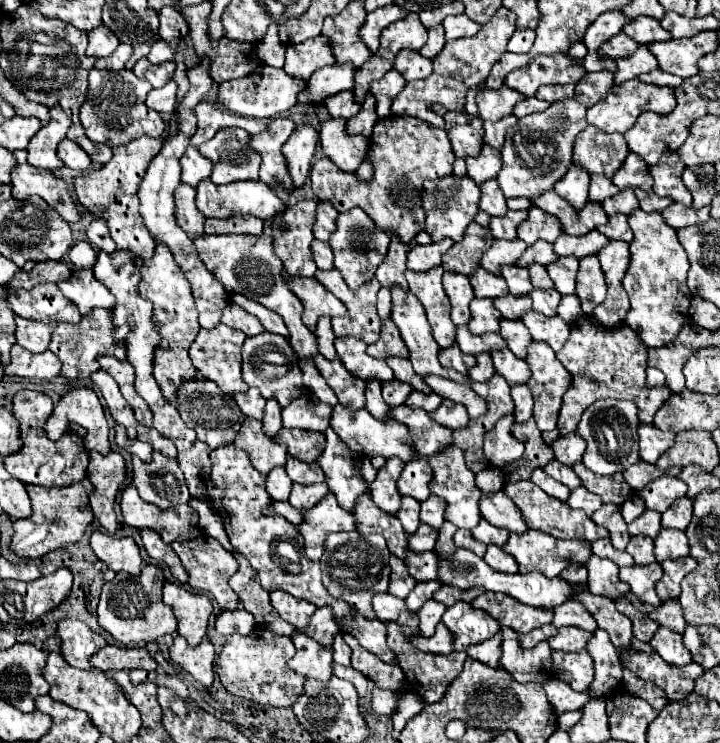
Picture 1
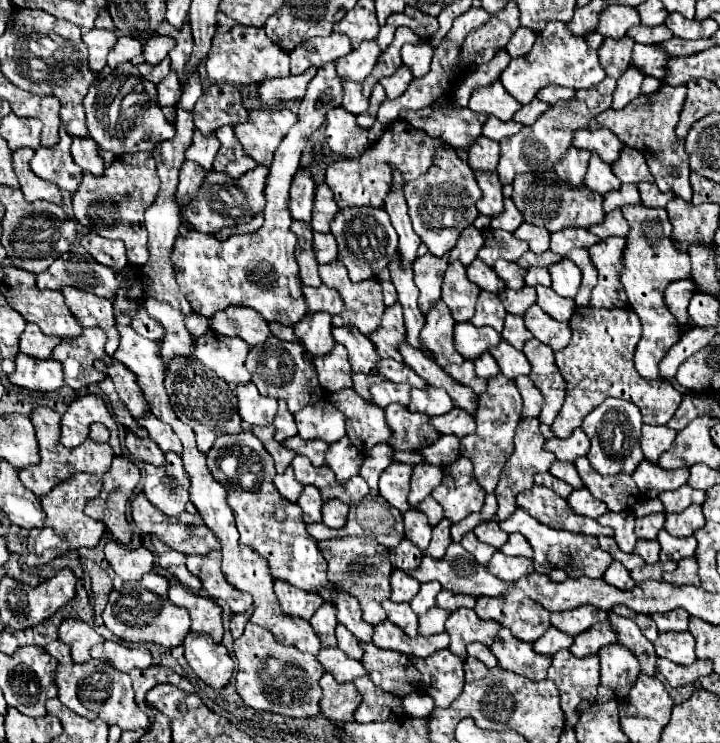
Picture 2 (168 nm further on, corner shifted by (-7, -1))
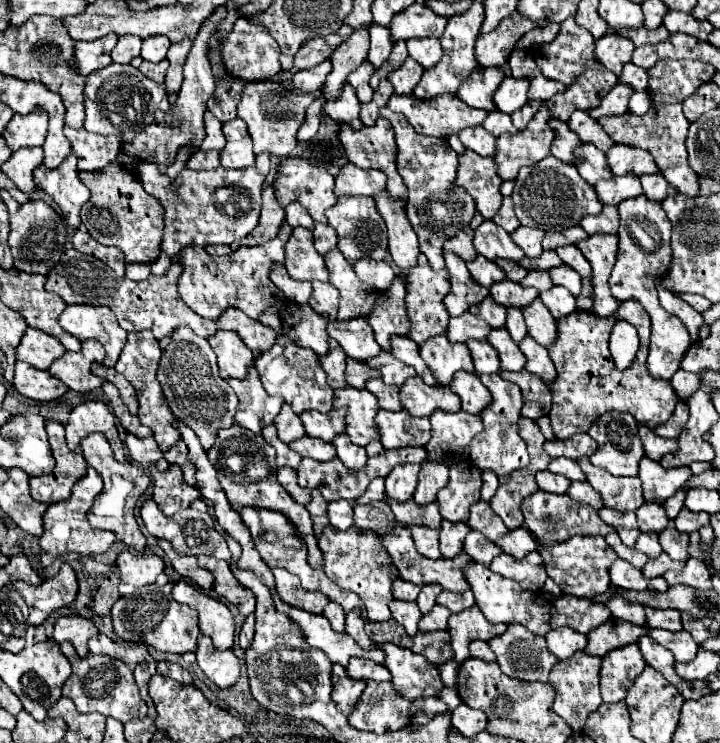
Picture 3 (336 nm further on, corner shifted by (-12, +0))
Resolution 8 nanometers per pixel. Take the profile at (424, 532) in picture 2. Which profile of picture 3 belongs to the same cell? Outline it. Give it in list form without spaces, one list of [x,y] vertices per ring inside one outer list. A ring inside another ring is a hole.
[[[412,524],[408,526],[412,530],[412,538],[416,542],[416,550],[420,554],[424,554],[426,558],[440,558],[440,550],[438,550],[438,532],[428,528],[428,526],[420,526],[420,524]]]

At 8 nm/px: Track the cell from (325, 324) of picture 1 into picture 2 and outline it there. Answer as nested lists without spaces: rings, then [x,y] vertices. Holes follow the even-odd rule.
[[[327,313],[305,315],[297,325],[293,325],[293,331],[313,357],[327,355],[335,347],[335,339],[331,335],[331,315]]]

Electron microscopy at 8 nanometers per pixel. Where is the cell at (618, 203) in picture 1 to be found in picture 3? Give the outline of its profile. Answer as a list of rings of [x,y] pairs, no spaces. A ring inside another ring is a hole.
[[[614,176],[608,182],[598,182],[594,186],[600,202],[608,206],[618,206],[622,200],[636,198],[642,194],[642,186],[638,178],[632,176]]]

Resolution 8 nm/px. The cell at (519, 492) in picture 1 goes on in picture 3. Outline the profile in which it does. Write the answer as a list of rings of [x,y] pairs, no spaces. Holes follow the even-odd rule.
[[[538,490],[532,496],[524,498],[522,514],[524,514],[524,526],[532,534],[536,534],[538,540],[542,540],[544,544],[564,542],[574,534],[580,534],[580,536],[588,536],[588,534],[606,536],[606,534],[612,532],[612,526],[602,522],[598,512],[592,510],[592,506],[584,506],[580,502],[574,502],[568,494],[550,494],[550,492]]]

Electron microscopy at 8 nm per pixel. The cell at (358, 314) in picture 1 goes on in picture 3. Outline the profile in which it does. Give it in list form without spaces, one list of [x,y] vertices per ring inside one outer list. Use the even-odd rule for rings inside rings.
[[[338,248],[330,250],[330,254],[326,254],[324,260],[330,272],[330,284],[340,290],[338,320],[342,322],[342,320],[368,316],[374,310],[380,292],[360,282],[354,268],[348,264],[348,260],[340,254]]]

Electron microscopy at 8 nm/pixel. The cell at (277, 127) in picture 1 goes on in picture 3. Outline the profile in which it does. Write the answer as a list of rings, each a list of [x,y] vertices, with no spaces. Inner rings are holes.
[[[250,82],[242,90],[242,100],[238,106],[238,118],[248,124],[248,132],[254,140],[254,154],[268,152],[276,158],[288,158],[296,146],[296,132],[304,122],[306,108],[314,102],[312,94],[296,94],[296,90],[286,88],[278,82]]]

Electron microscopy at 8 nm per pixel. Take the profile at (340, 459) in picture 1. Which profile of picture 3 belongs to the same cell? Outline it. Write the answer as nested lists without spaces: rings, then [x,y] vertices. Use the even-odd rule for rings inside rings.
[[[340,434],[332,440],[332,444],[336,446],[336,456],[342,460],[342,464],[348,470],[362,470],[362,466],[366,464],[368,456],[366,450],[362,446],[354,446],[348,438],[348,434]]]

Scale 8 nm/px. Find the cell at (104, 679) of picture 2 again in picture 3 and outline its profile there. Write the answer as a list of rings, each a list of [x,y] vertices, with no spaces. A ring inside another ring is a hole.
[[[68,642],[60,644],[60,650],[72,664],[72,676],[66,680],[66,684],[62,688],[62,696],[70,698],[76,704],[78,712],[82,712],[82,714],[100,712],[100,714],[116,718],[120,722],[146,718],[146,702],[140,698],[138,686],[134,682],[134,674],[124,662],[110,658],[110,656],[80,658],[76,654],[74,646]]]

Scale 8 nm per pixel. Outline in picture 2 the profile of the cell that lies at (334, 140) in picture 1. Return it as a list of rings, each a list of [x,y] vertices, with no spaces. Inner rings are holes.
[[[335,107],[327,111],[327,143],[335,153],[343,157],[357,159],[369,143],[369,135],[355,121],[355,115],[345,111],[343,107]]]

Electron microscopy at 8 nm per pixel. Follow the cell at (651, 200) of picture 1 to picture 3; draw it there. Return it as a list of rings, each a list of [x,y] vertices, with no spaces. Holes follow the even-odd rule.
[[[660,172],[654,176],[640,176],[640,182],[642,182],[646,198],[652,202],[662,202],[664,198],[676,194],[676,190],[664,180],[664,176]]]

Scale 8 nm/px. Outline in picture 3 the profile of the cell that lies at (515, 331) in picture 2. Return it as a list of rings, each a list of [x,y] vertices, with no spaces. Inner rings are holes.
[[[508,308],[508,320],[506,320],[506,330],[510,332],[514,342],[522,342],[526,336],[526,324],[524,324],[524,316],[522,310],[516,308]]]

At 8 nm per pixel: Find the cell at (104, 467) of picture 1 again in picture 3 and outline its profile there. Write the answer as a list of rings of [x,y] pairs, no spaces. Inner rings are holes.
[[[100,432],[90,434],[88,438],[84,438],[82,450],[84,450],[86,462],[104,478],[104,490],[100,492],[100,496],[96,496],[92,508],[88,510],[88,522],[90,522],[94,528],[102,528],[102,530],[114,532],[116,538],[118,538],[120,542],[124,542],[130,550],[142,552],[144,546],[146,546],[146,538],[144,538],[144,534],[142,534],[140,528],[138,528],[138,522],[136,522],[136,516],[134,516],[134,508],[136,508],[138,498],[144,494],[144,490],[146,490],[148,484],[150,484],[150,478],[148,478],[146,470],[142,470],[140,466],[130,464],[130,462],[120,464],[120,462],[114,458],[108,440],[106,440],[104,434]]]

